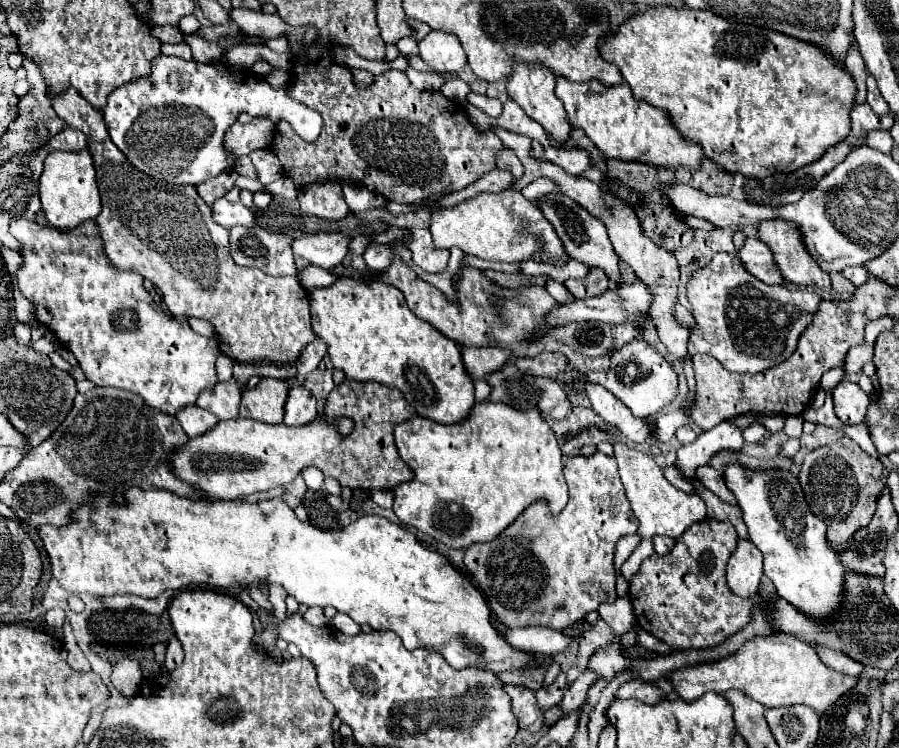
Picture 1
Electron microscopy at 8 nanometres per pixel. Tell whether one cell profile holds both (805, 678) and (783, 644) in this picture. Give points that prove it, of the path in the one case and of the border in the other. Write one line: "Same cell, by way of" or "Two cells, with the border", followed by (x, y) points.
Same cell, by way of (790, 662)

